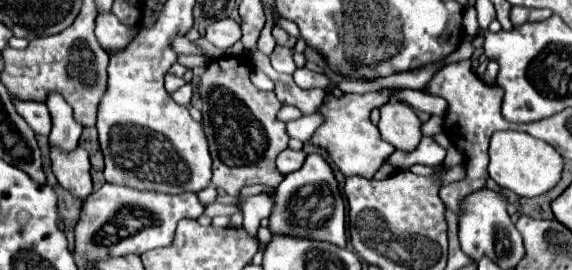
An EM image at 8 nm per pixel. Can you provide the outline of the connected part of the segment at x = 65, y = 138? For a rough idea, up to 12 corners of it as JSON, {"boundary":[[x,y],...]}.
{"boundary":[[48,94],[50,142],[62,150],[78,146],[82,126],[62,94]]}

